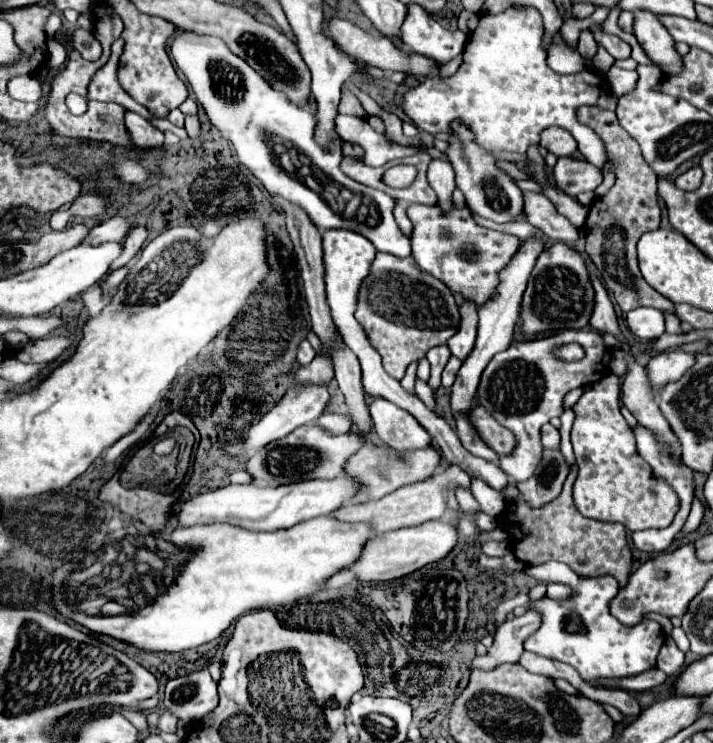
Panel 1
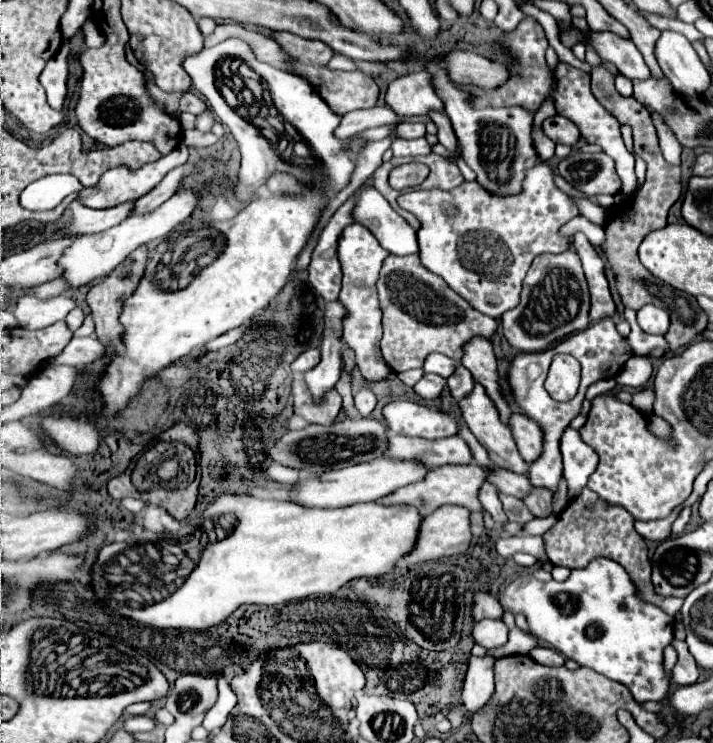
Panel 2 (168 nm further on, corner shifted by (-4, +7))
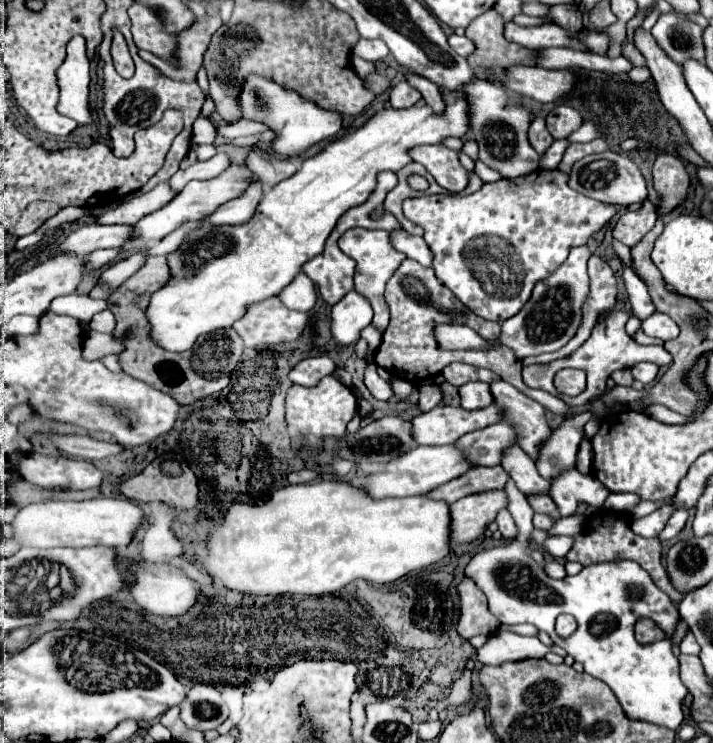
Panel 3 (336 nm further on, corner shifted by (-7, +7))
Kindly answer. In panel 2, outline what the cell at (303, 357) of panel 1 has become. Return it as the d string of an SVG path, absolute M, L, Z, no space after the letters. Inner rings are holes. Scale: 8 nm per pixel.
M309 349L309 351L301 353L301 355L291 363L291 369L297 371L297 373L307 373L307 371L311 371L311 369L317 365L319 359L321 359L319 349Z

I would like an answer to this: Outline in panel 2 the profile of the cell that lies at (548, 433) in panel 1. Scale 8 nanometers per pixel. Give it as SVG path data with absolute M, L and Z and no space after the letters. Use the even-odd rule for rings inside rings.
M567 427L567 431L561 437L561 453L563 453L563 477L567 479L567 501L575 499L583 487L587 485L589 475L597 467L597 453L589 449L579 437L579 431Z

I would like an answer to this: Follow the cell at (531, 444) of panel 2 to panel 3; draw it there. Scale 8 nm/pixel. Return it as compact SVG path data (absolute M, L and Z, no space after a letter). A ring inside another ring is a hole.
M582 411L572 417L566 417L556 429L552 429L552 437L544 441L540 447L536 461L538 473L546 479L556 477L564 469L572 469L578 453L578 443L582 439L582 427L592 419L592 413Z

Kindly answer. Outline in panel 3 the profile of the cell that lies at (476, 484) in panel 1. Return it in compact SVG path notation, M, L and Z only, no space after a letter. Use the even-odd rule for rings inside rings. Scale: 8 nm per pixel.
M500 509L500 515L496 517L498 529L502 531L504 537L516 537L516 523L512 519L512 515L508 513L508 509Z

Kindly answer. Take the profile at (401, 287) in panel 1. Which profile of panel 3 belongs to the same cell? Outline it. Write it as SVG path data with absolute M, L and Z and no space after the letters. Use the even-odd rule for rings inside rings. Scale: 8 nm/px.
M406 259L396 269L394 277L388 281L384 297L386 297L386 303L390 307L390 325L386 327L386 331L382 335L382 343L374 355L374 361L376 361L376 365L384 367L392 375L406 379L406 381L412 381L412 383L418 383L418 381L424 381L432 375L438 375L448 363L460 361L460 363L468 363L468 365L476 365L476 367L484 367L484 369L494 371L504 381L508 381L516 389L524 391L528 397L532 397L534 401L538 401L540 405L550 409L552 413L566 415L570 411L554 395L544 393L544 391L536 391L536 389L530 389L528 385L524 385L522 375L520 375L522 361L512 353L512 349L504 349L504 345L500 345L500 323L484 321L482 317L476 317L476 313L472 313L460 299L454 297L454 293L448 287L444 287L436 279L432 267L424 267L418 261ZM440 323L468 325L480 337L484 337L484 341L488 341L492 345L492 349L444 351L444 349L440 349L440 345L436 345L436 337L434 337L434 329Z

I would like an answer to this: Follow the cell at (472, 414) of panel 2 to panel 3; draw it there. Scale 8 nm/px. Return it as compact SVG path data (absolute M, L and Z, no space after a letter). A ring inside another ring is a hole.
M512 445L504 451L502 465L524 495L534 495L534 493L546 493L548 491L548 481L544 477L540 477L534 461L518 445Z

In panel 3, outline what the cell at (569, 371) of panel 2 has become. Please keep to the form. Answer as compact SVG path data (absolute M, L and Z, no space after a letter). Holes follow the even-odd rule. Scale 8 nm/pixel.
M562 369L554 377L554 385L562 395L580 395L586 387L586 373L582 369Z

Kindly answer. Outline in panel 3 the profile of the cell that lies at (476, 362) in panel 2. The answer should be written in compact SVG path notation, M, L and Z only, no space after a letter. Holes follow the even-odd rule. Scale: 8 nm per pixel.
M502 379L492 381L490 391L494 397L494 405L500 405L500 409L508 409L508 417L504 417L504 421L516 421L516 433L520 433L518 445L530 457L536 457L540 443L550 435L544 407Z

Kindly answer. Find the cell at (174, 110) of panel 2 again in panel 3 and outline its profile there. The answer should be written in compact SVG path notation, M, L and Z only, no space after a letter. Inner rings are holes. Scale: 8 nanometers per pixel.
M216 15L216 17L196 19L190 29L180 33L180 37L178 37L178 61L180 61L180 67L172 67L170 63L148 51L139 50L139 55L172 81L194 82L196 73L198 73L198 69L202 65L202 57L204 57L204 53L206 53L206 49L210 45L210 37L214 35L214 31L220 25L222 25L222 21Z

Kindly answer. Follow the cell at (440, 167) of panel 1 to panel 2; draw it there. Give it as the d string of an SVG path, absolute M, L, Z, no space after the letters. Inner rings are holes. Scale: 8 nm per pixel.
M429 111L429 117L431 121L437 125L437 137L439 137L439 143L445 145L449 151L455 151L457 149L457 137L455 137L455 131L451 127L451 121L449 117L445 115L445 111Z

